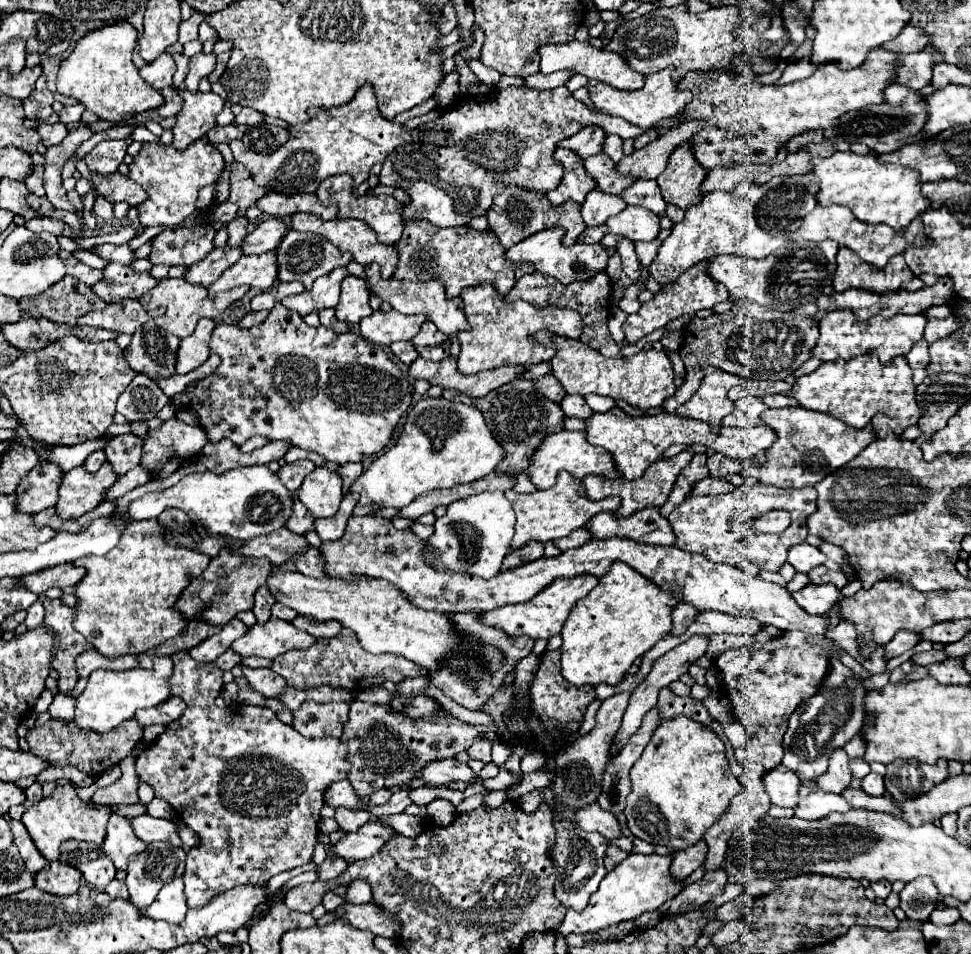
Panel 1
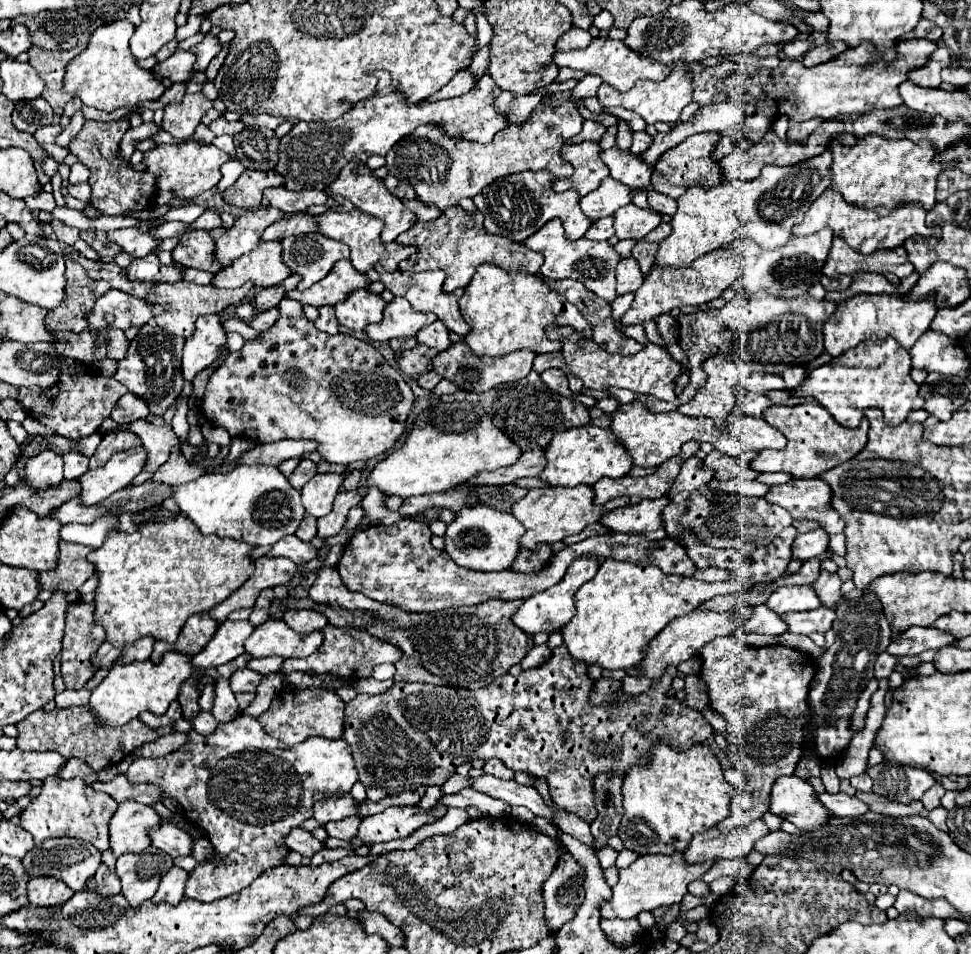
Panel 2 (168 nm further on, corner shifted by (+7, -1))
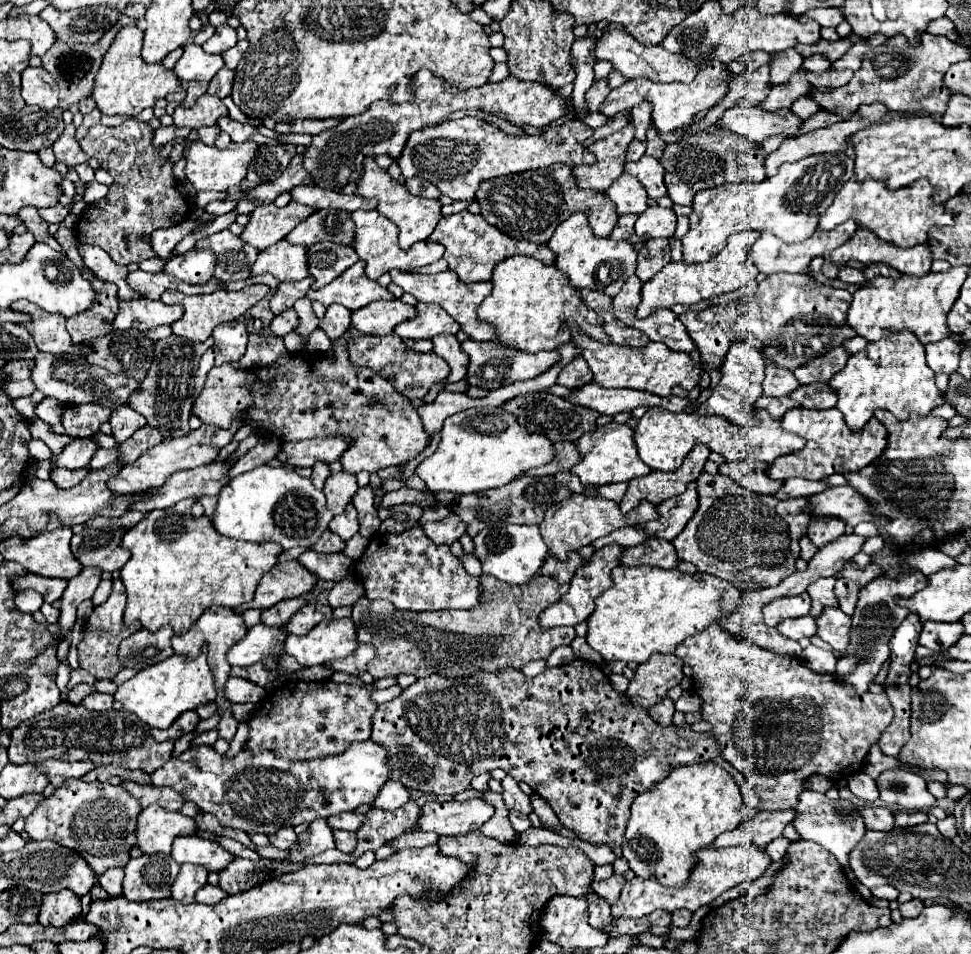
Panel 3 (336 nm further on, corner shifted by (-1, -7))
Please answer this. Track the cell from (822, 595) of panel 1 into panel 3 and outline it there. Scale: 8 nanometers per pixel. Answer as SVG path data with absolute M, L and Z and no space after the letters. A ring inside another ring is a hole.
M807 593L793 595L793 597L781 597L763 607L763 621L767 627L777 627L781 621L789 617L809 615L809 609L811 609L811 599Z

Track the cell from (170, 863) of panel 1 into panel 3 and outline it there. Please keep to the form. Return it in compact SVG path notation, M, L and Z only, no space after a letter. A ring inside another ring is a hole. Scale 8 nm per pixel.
M143 855L125 867L123 897L129 901L153 901L171 895L179 863L171 855Z

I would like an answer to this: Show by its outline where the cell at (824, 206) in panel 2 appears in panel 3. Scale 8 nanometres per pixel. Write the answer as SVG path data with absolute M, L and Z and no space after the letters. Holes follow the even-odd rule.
M853 175L843 189L837 193L833 205L821 215L819 227L821 229L835 229L847 219L857 219L859 227L871 229L879 239L893 243L895 247L907 249L915 245L923 245L929 241L929 229L933 225L953 225L951 211L945 209L941 203L933 203L931 199L931 187L927 179L919 179L917 183L911 183L909 187L901 187L897 191L889 191L885 187L885 179L863 179L857 181Z

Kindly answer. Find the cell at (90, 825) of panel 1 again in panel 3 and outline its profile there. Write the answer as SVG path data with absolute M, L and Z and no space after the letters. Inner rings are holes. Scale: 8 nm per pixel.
M67 779L53 791L51 797L43 797L37 809L25 819L25 831L31 839L51 839L65 845L85 857L95 875L109 867L125 867L131 859L129 851L135 847L137 815L141 805L123 787L109 783L87 783L81 779Z

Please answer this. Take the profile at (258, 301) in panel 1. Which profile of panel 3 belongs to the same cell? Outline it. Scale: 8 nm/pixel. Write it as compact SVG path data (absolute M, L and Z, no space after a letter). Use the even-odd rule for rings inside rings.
M307 277L303 281L281 283L279 289L275 291L275 295L271 297L271 311L275 315L279 315L279 313L291 309L297 299L303 299L307 295L307 291L311 289L311 283L313 283L313 277Z

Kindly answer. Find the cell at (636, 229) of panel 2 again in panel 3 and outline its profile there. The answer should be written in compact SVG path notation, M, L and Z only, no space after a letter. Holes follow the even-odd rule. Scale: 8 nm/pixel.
M659 205L647 207L635 223L635 233L641 237L647 237L647 239L673 237L675 221L677 221L677 217L675 217L673 209L663 209Z

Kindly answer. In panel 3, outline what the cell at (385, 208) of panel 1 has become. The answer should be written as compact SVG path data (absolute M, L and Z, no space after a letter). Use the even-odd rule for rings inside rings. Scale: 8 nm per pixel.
M363 159L363 165L365 165L365 173L357 185L357 195L375 197L379 201L377 211L399 227L399 247L409 249L413 243L427 239L433 233L437 221L441 219L439 199L425 199L425 197L411 195L397 179L393 179L385 169L381 169L375 163L375 159Z

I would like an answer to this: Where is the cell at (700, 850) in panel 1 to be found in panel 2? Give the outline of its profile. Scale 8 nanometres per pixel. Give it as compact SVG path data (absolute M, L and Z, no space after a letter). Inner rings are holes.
M757 819L753 825L739 827L735 831L719 831L713 827L709 831L697 833L691 845L683 851L683 857L689 863L747 857L753 849L753 843L767 833L769 831L761 819Z

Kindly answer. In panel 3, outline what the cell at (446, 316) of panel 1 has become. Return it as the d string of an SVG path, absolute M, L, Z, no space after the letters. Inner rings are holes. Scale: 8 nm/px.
M393 269L391 277L393 277L395 285L399 285L405 293L411 293L413 297L417 297L417 301L441 305L453 319L457 319L457 323L461 325L461 331L465 331L471 339L475 339L475 341L493 341L493 339L497 339L497 333L493 331L493 327L489 327L485 321L477 319L479 305L483 303L483 299L493 289L491 281L461 283L457 279L455 271L443 271L443 273L437 273L437 275L423 275L423 273L401 273L401 271Z

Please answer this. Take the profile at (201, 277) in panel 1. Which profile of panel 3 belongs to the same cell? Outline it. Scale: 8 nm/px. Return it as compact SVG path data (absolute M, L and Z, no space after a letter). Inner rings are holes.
M293 201L281 209L273 203L257 205L251 213L251 221L245 225L241 239L263 251L269 245L285 239L313 211L313 207L305 207Z

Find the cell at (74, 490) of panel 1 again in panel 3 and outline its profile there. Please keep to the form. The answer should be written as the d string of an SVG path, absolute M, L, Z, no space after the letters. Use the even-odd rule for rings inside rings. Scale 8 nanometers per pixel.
M233 423L233 427L229 427L229 429L221 429L221 427L215 427L215 425L201 425L197 431L191 431L185 437L163 439L159 445L145 451L137 461L123 467L123 471L117 477L113 477L107 485L109 485L111 491L129 493L129 495L131 493L143 493L149 487L161 487L161 483L165 483L165 479L169 475L173 475L175 471L193 469L197 465L211 463L219 455L219 451L233 439L233 435L237 433L239 427L241 427L241 423Z

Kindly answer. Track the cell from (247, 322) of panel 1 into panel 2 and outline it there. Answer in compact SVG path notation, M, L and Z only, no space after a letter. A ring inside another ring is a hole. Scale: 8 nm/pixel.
M273 307L273 309L269 309L269 311L257 313L257 315L249 321L249 327L253 327L255 331L265 331L265 329L269 329L269 327L277 321L277 317L279 317L279 311Z

